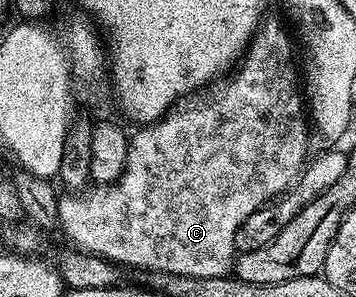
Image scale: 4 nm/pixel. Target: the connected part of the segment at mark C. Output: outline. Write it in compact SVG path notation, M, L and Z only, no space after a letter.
M265 18L257 26L255 33L243 55L240 56L234 70L227 77L183 98L171 111L161 117L157 123L149 123L131 132L126 153L126 165L115 183L107 185L92 185L79 193L72 193L68 199L68 212L63 212L58 227L64 230L64 235L69 239L75 250L84 252L85 255L94 255L108 260L115 265L122 263L137 263L146 273L161 271L182 277L222 277L233 270L238 254L235 247L235 234L239 226L250 217L252 213L273 202L300 178L310 155L308 146L309 120L306 118L306 100L302 94L302 79L298 74L298 63L292 60L293 36L283 22L276 19Z

